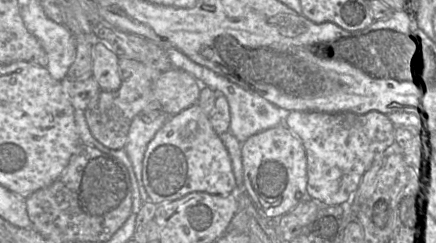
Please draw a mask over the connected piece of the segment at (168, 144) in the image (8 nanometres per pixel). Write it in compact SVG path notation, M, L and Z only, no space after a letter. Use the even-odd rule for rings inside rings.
M198 104L171 116L149 142L143 159L142 180L155 204L175 201L194 192L220 196L237 194L228 150Z

